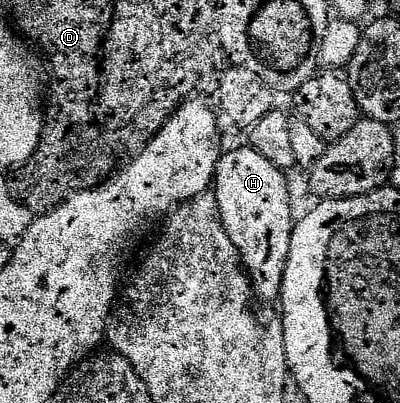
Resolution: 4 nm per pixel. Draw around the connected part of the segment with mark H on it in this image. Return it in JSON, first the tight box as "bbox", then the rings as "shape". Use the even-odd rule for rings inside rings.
{"bbox":[214,146,294,301],"shape":[[[251,146],[236,148],[233,152],[225,151],[216,168],[214,195],[216,208],[220,211],[220,219],[224,221],[224,229],[230,234],[230,242],[240,255],[245,273],[254,289],[255,295],[264,300],[279,301],[280,287],[286,274],[286,262],[290,258],[290,242],[294,227],[292,216],[292,192],[288,189],[285,169],[274,166]]]}

